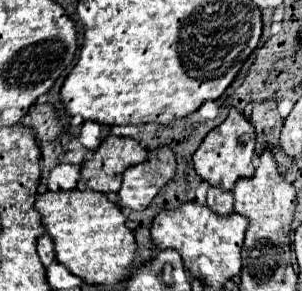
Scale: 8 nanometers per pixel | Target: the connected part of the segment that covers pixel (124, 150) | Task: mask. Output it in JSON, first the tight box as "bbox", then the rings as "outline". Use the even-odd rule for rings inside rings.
{"bbox":[76,135,146,193],"outline":[[[108,135],[94,151],[92,159],[88,159],[82,165],[76,189],[116,193],[122,183],[122,173],[130,165],[144,163],[144,159],[146,159],[146,149],[138,141],[130,137]]]}

